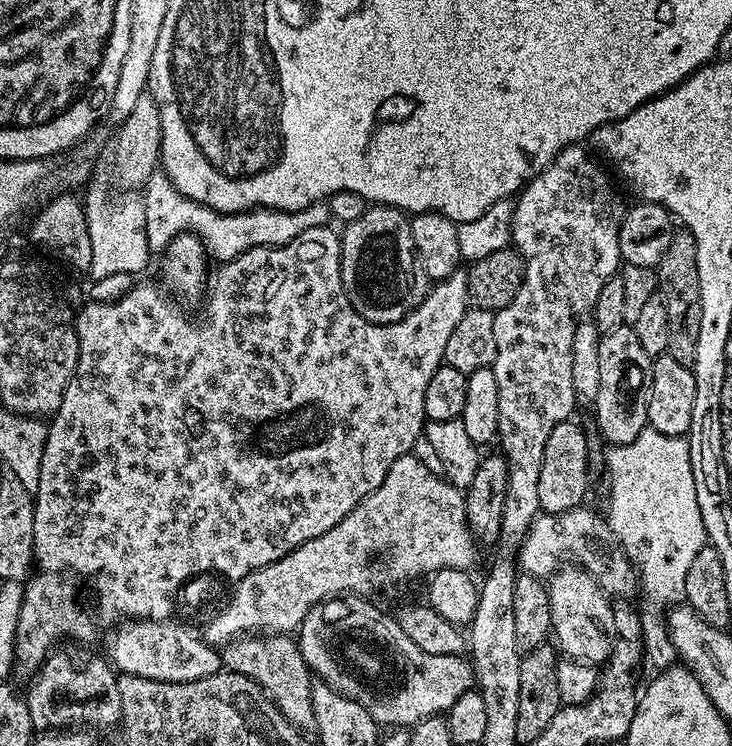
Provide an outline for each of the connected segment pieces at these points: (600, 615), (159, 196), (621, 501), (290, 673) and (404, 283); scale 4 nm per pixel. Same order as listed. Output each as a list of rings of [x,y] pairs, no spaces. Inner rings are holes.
[[[579,566],[561,567],[556,575],[547,581],[547,585],[550,594],[551,635],[554,640],[556,636],[555,643],[558,645],[559,651],[569,660],[579,660],[582,664],[593,666],[603,665],[611,654],[613,643],[618,636],[616,633],[616,612],[612,609],[613,601],[608,593],[601,588],[598,581],[585,568]]]
[[[158,170],[147,180],[142,189],[146,206],[146,242],[153,254],[163,253],[168,243],[184,232],[200,237],[204,251],[216,262],[233,260],[246,250],[278,248],[289,244],[298,234],[306,234],[311,228],[323,228],[329,223],[328,205],[317,202],[297,212],[280,212],[276,208],[253,208],[247,212],[215,212],[205,204],[183,196],[170,182],[163,170]]]
[[[650,426],[634,438],[634,442],[612,446],[606,452],[606,468],[608,464],[608,512],[606,519],[614,530],[618,542],[624,547],[628,561],[632,563],[638,577],[639,585],[652,604],[660,608],[648,608],[640,616],[640,632],[642,652],[653,664],[653,669],[663,670],[673,667],[677,661],[676,647],[668,637],[668,617],[665,609],[685,603],[686,574],[694,563],[698,550],[706,546],[702,514],[698,510],[698,494],[694,486],[694,470],[692,469],[692,446],[683,436],[662,434]]]
[[[252,634],[247,638],[237,638],[223,645],[220,652],[220,663],[229,672],[237,672],[264,688],[264,692],[278,706],[278,710],[301,730],[308,730],[316,723],[314,710],[312,709],[313,673],[308,671],[308,664],[302,658],[300,645],[288,634]]]
[[[372,204],[365,207],[360,218],[354,218],[354,222],[343,225],[339,233],[340,273],[346,298],[350,298],[350,306],[354,306],[362,318],[375,324],[385,323],[384,307],[387,304],[415,306],[428,297],[430,281],[426,270],[422,270],[422,262],[418,262],[418,254],[414,250],[414,234],[410,234],[411,225],[411,219],[399,208],[391,208],[388,204]]]

